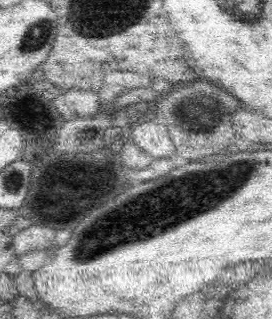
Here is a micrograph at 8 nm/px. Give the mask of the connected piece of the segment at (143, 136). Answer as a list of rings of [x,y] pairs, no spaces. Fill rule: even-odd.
[[[145,122],[145,124],[135,126],[131,134],[133,134],[133,140],[137,142],[137,146],[141,146],[153,158],[169,158],[175,152],[165,125]]]

